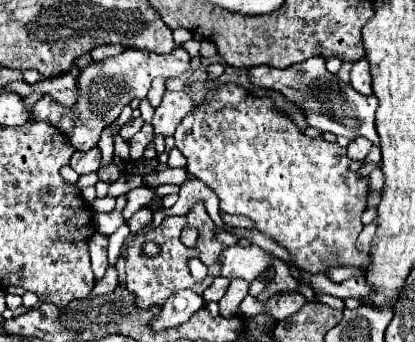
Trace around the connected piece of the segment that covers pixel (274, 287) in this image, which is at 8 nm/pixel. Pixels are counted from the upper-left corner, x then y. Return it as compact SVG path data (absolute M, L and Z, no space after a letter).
M274 259L274 271L276 271L276 275L274 275L272 283L268 283L266 289L257 296L260 302L264 302L278 292L288 291L288 289L294 291L294 289L298 287L298 285L296 285L296 279L294 279L292 273L290 273L290 267L288 267L284 261Z

